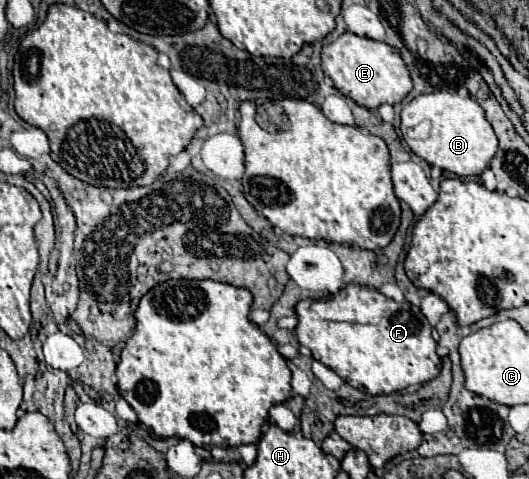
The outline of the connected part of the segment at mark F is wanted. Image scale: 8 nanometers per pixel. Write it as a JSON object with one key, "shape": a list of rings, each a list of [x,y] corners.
{"shape":[[[350,283],[328,299],[300,301],[296,315],[300,345],[358,391],[390,395],[410,385],[424,385],[440,373],[442,361],[436,355],[432,327],[418,307],[408,301],[396,303],[378,289]]]}

